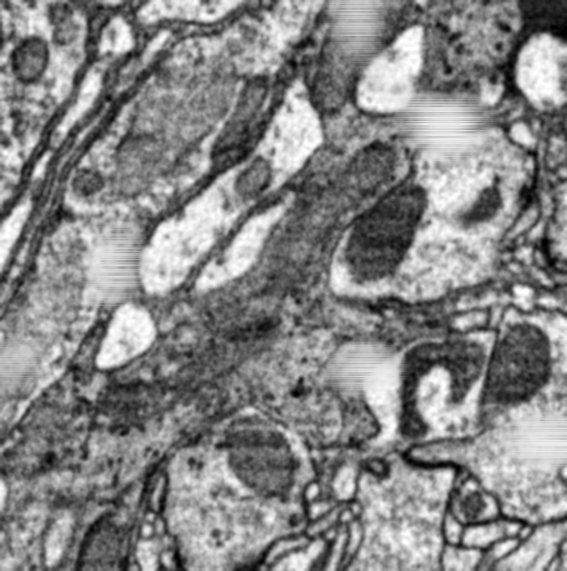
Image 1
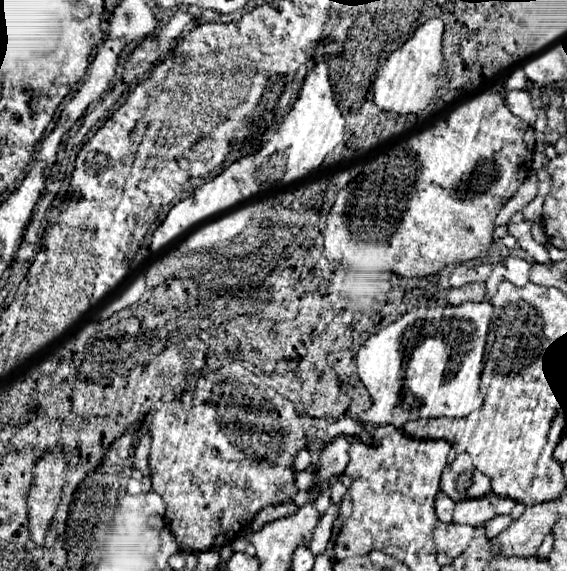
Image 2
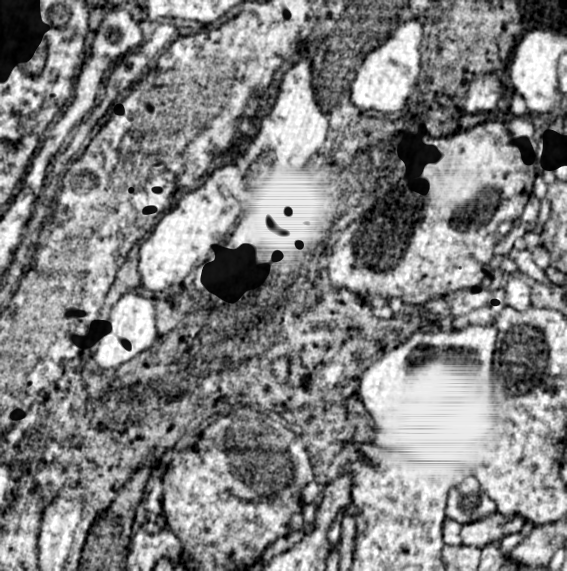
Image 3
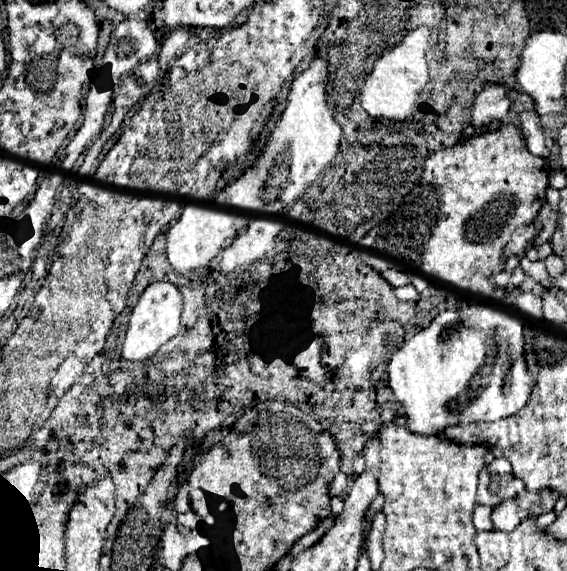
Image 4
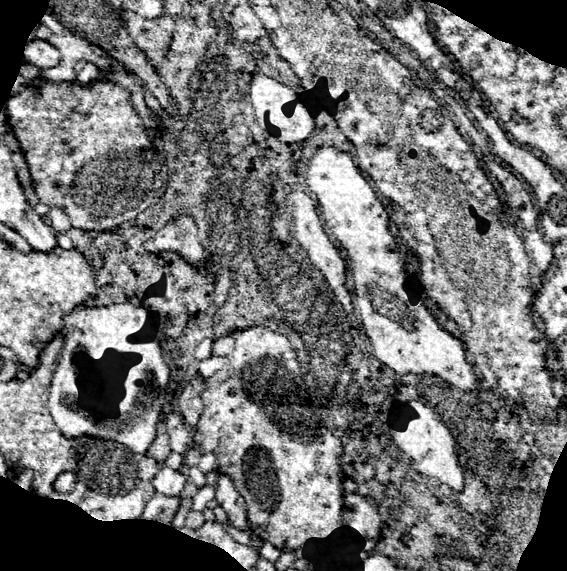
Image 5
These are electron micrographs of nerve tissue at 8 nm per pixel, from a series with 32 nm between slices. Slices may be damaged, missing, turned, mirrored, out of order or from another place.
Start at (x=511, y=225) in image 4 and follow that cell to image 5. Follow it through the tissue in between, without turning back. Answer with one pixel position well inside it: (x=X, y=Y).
(x=257, y=415)

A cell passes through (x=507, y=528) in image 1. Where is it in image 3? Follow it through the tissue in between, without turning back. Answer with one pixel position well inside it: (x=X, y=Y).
(x=480, y=534)

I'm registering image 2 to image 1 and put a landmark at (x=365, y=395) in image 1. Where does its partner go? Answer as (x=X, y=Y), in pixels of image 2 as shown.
(x=360, y=368)

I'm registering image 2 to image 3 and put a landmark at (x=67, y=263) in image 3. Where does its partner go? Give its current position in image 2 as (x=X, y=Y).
(x=78, y=246)

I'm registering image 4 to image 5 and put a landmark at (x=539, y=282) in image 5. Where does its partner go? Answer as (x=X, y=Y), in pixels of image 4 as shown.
(x=204, y=30)

